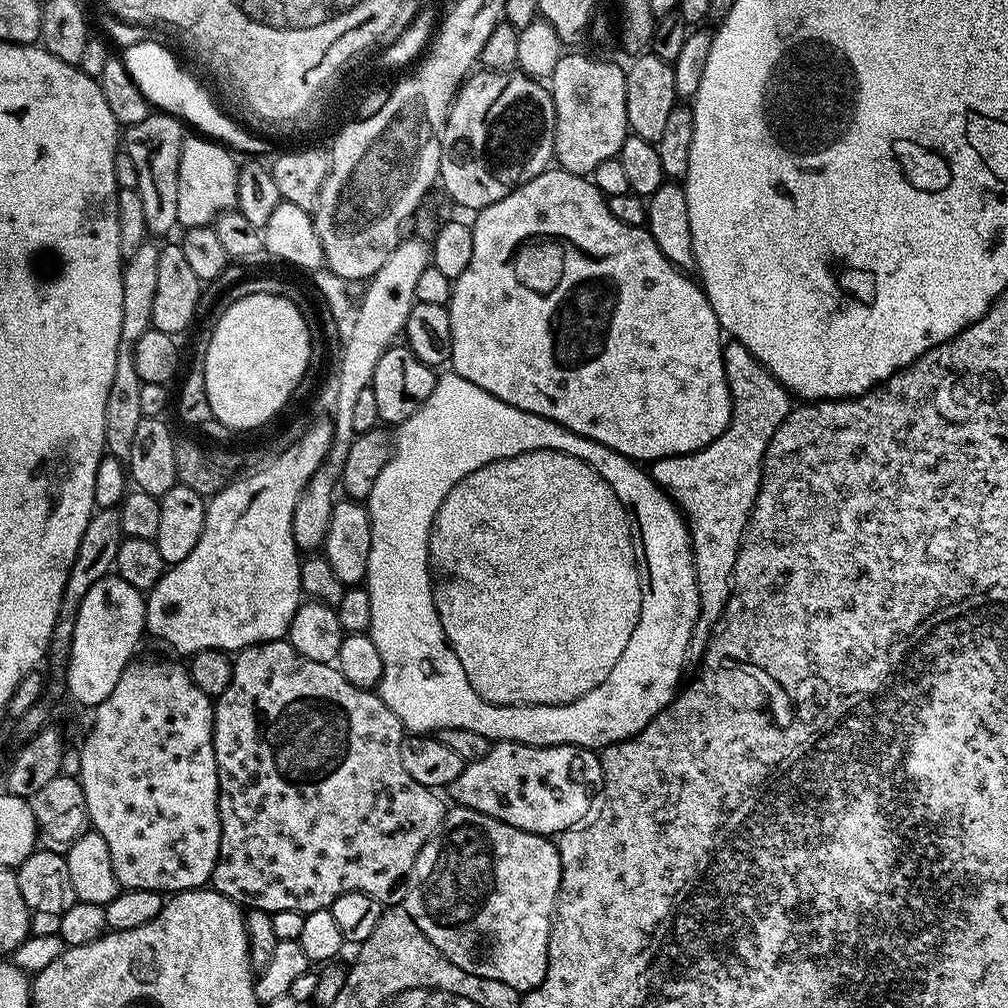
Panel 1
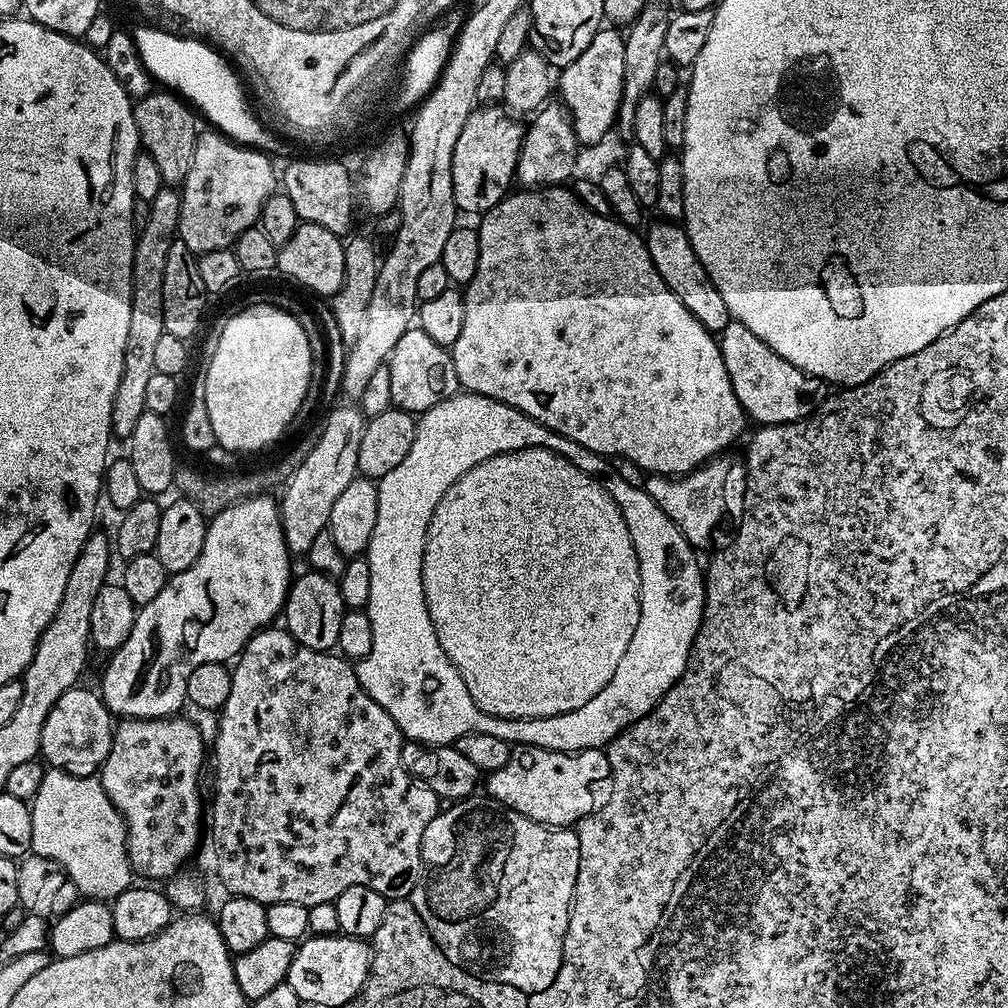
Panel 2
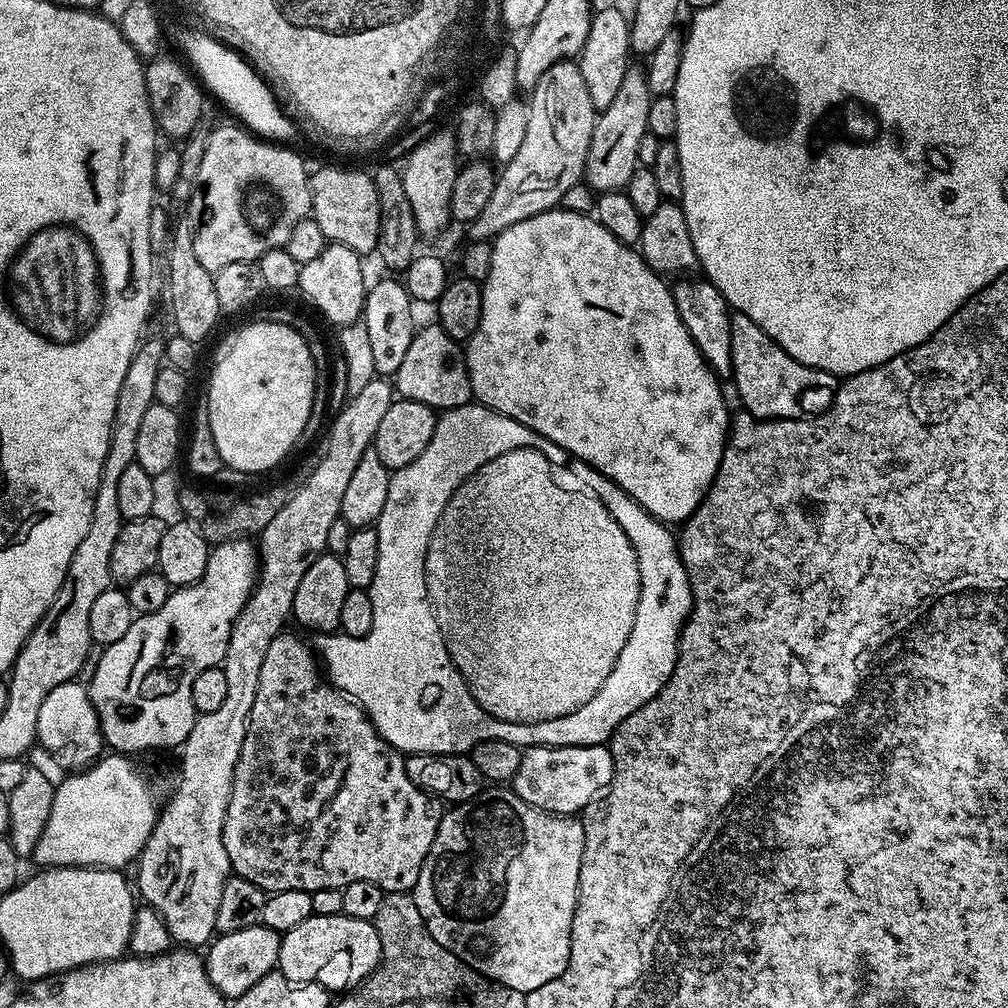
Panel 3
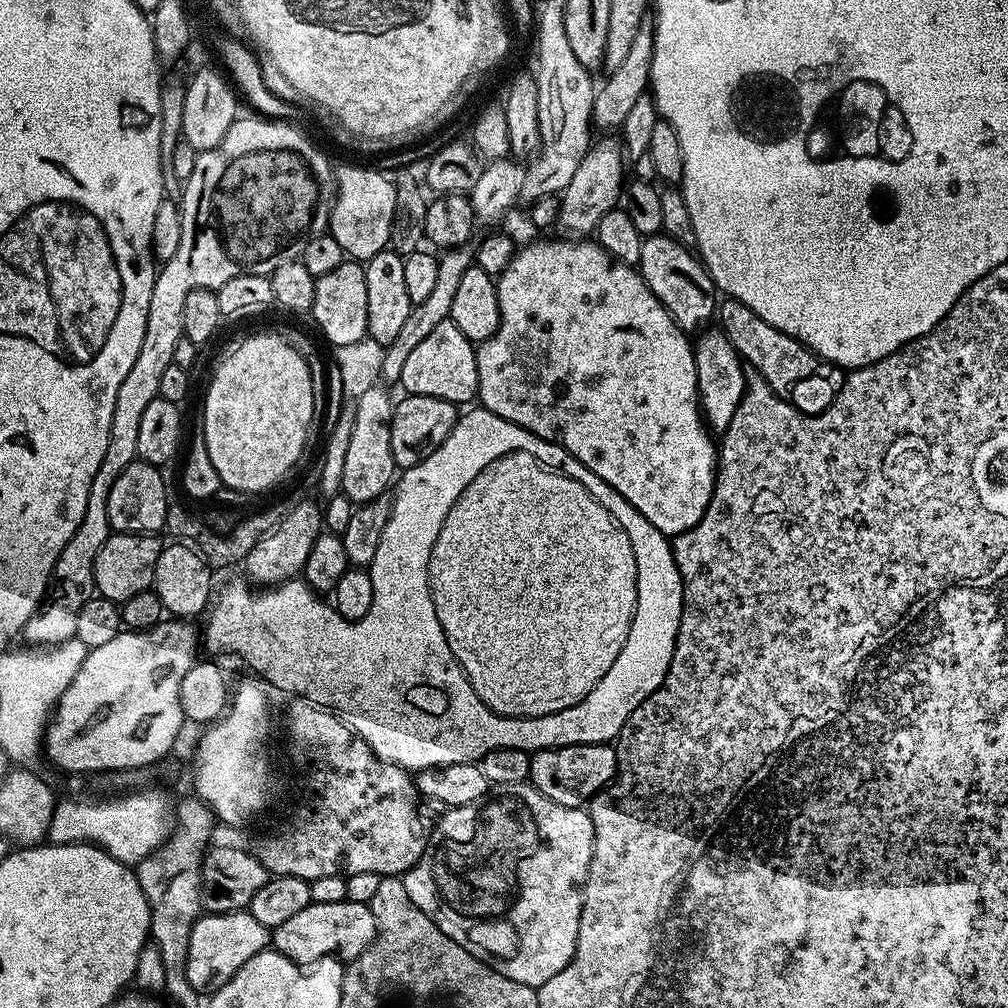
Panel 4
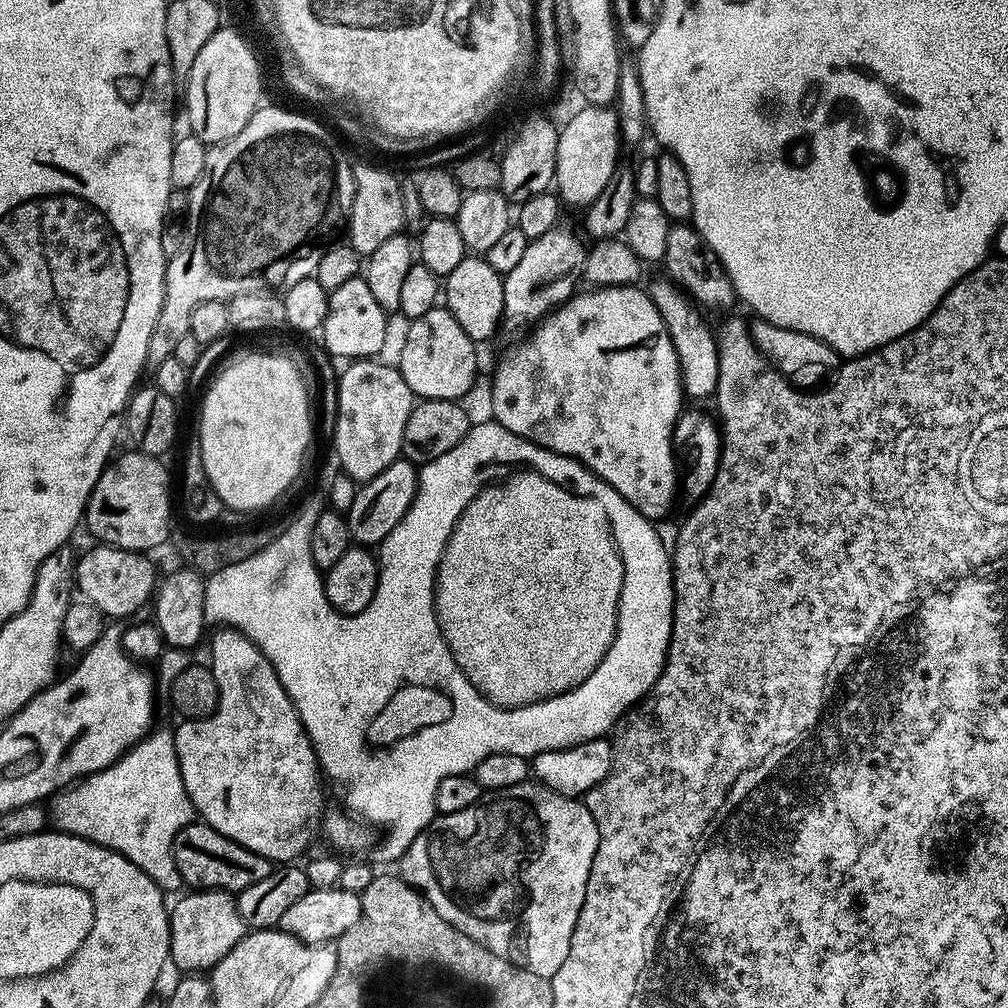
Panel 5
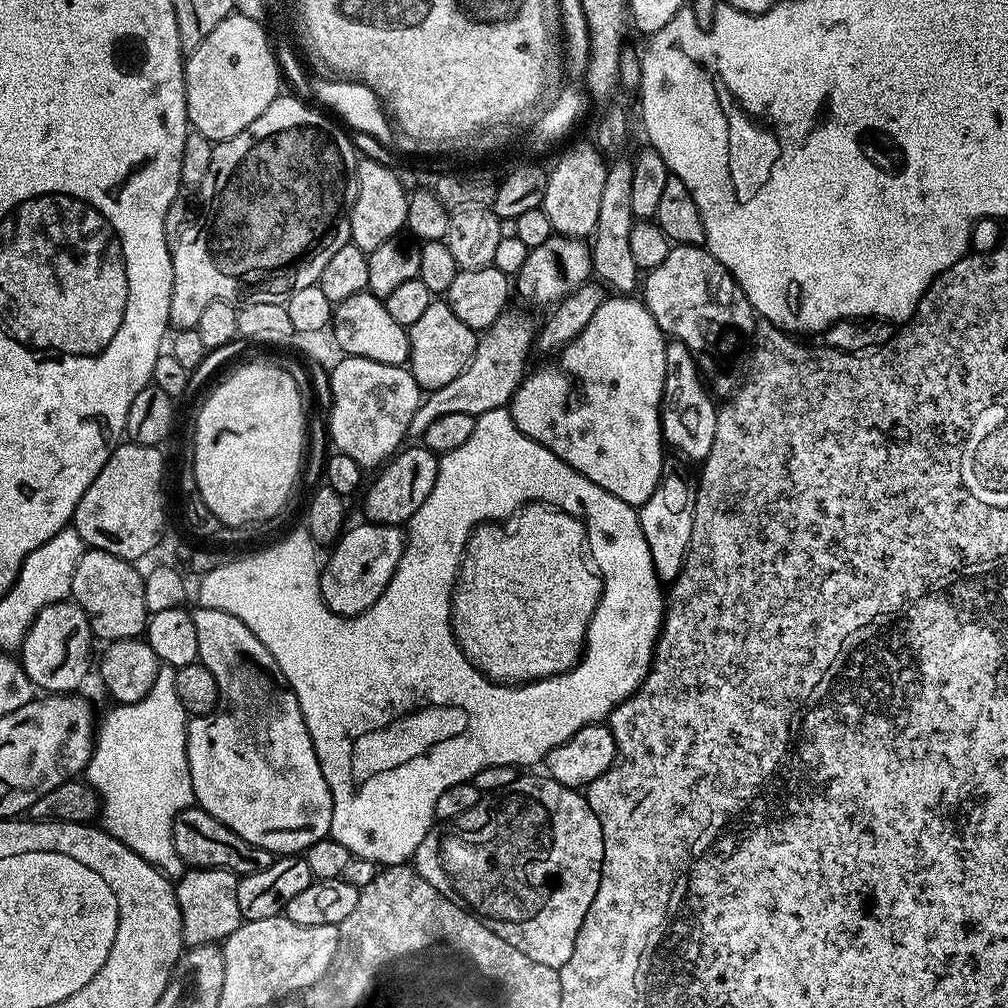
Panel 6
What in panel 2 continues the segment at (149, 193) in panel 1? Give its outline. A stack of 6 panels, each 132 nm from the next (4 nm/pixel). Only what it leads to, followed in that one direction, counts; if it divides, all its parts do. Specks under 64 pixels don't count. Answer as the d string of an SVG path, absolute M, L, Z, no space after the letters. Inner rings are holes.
M153 90L146 98L135 101L134 122L138 126L141 149L154 158L165 185L183 185L186 174L190 174L190 162L194 162L198 135L196 118L197 113L172 90Z

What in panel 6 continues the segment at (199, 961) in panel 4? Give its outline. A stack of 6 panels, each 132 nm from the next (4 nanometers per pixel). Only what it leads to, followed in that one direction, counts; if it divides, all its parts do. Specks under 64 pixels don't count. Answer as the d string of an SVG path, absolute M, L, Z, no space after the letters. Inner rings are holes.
M192 868L175 881L176 901L180 907L180 934L188 946L220 944L242 922L238 910L239 879L224 868Z

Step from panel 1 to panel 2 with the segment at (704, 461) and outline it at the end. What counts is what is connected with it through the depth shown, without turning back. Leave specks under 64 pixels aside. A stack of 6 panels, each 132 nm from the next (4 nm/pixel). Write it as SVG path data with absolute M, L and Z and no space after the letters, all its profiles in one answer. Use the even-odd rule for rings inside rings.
M729 319L728 325L718 333L718 343L734 394L749 421L757 420L755 423L763 426L805 420L826 398L824 381L798 370L798 366L790 366L782 354L774 354L774 350L770 350L758 334L742 326L742 322ZM732 454L714 456L684 476L645 475L642 487L650 498L678 526L678 530L688 539L693 549L701 550L712 540L712 535L720 528L720 523L728 516L731 508L739 509L744 503L744 488L748 484L745 465Z

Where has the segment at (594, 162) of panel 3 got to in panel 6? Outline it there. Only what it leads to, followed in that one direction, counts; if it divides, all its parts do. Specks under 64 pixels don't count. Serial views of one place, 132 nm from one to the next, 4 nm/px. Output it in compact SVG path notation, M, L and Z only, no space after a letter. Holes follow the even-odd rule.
M515 306L509 307L477 339L467 372L458 374L458 378L454 378L454 382L446 382L446 386L431 389L423 397L414 418L410 418L408 436L423 437L426 426L442 418L442 414L470 414L478 417L486 414L486 410L511 405L512 395L529 371L528 355L533 355L537 331L537 321L532 321Z

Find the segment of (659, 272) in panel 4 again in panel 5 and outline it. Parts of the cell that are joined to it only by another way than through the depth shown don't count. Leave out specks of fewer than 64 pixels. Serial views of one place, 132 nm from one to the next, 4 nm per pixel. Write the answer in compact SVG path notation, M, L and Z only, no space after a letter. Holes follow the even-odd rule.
M661 278L652 285L647 285L646 291L652 297L658 314L662 314L662 322L670 334L670 342L674 346L674 354L680 367L680 386L685 397L692 402L715 397L718 386L718 350L717 333L708 329L709 317L705 315L699 304L674 281Z

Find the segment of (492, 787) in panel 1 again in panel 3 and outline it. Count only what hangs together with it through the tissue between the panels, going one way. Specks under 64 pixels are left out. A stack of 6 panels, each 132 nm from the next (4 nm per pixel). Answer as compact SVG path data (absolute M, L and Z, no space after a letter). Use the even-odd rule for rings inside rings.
M603 744L565 748L528 746L523 749L523 754L518 774L510 782L512 791L522 798L522 802L544 812L553 812L556 816L583 813L584 807L593 803L611 785L612 775L616 773L612 749Z

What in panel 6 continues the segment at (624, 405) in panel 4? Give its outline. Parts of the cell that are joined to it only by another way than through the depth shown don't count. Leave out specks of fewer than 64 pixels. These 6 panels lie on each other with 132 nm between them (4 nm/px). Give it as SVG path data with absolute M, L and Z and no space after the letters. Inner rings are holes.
M632 294L609 295L594 310L594 318L586 322L586 330L569 342L568 360L549 359L552 360L549 364L525 375L510 405L518 430L546 446L546 450L562 458L578 474L614 494L614 498L622 498L622 502L633 506L644 504L666 471L666 445L660 433L660 399L666 378L665 343L664 331L654 322L643 299Z

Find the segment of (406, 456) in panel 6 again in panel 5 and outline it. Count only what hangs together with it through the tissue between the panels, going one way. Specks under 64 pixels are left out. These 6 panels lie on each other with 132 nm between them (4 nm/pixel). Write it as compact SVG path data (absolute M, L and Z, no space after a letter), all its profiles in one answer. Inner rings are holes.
M403 458L390 462L390 466L382 470L382 474L363 481L357 487L353 505L346 513L352 544L356 546L380 545L386 538L386 534L390 534L390 530L394 530L394 526L402 522L406 510L410 510L419 481L420 474L417 465Z

